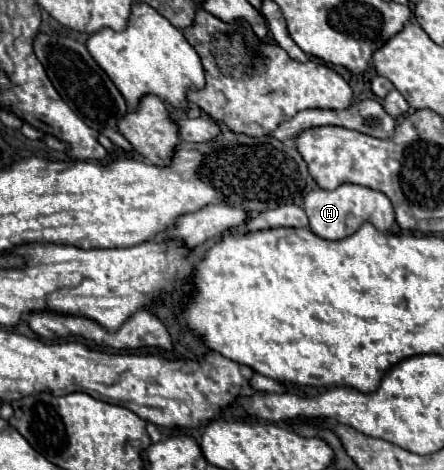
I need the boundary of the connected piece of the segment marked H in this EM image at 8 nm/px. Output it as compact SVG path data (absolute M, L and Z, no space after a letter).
M343 183L333 191L315 189L305 195L305 213L309 215L309 229L321 239L345 239L345 235L353 235L361 227L361 223L373 223L379 231L389 231L395 223L395 213L391 201L381 191L373 191L369 187Z

